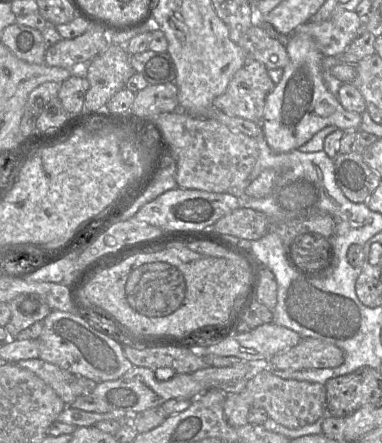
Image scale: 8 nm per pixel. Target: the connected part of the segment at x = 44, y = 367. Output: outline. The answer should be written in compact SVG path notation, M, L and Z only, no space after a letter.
M40 358L19 360L16 364L32 371L49 385L70 406L76 397L90 393L95 382L82 376L76 376L54 364Z

